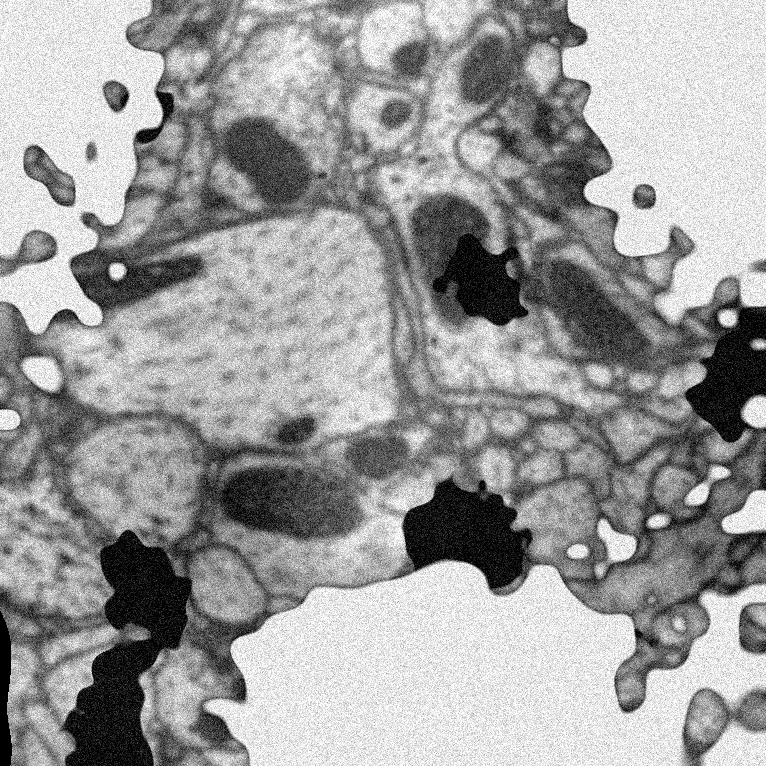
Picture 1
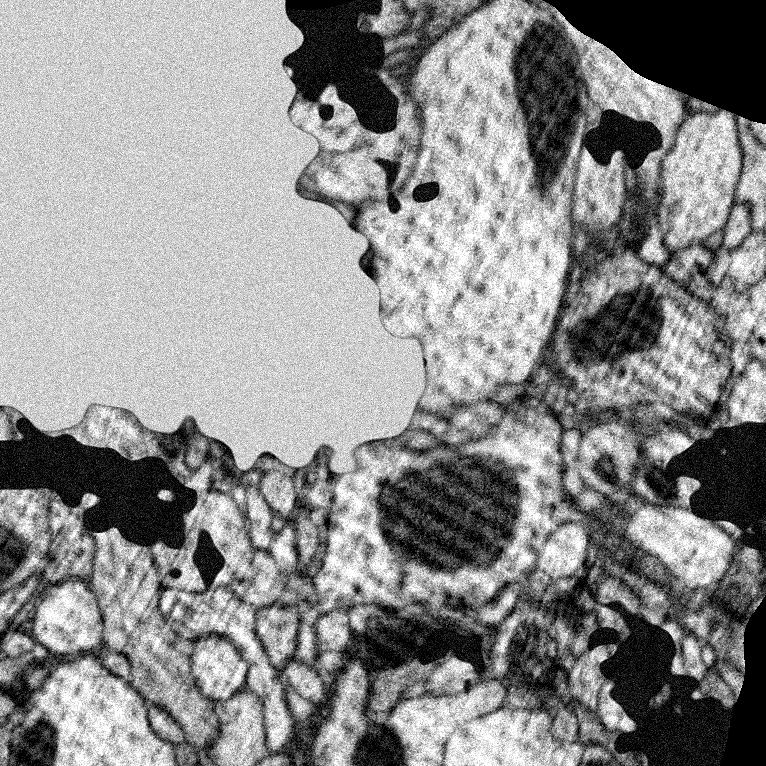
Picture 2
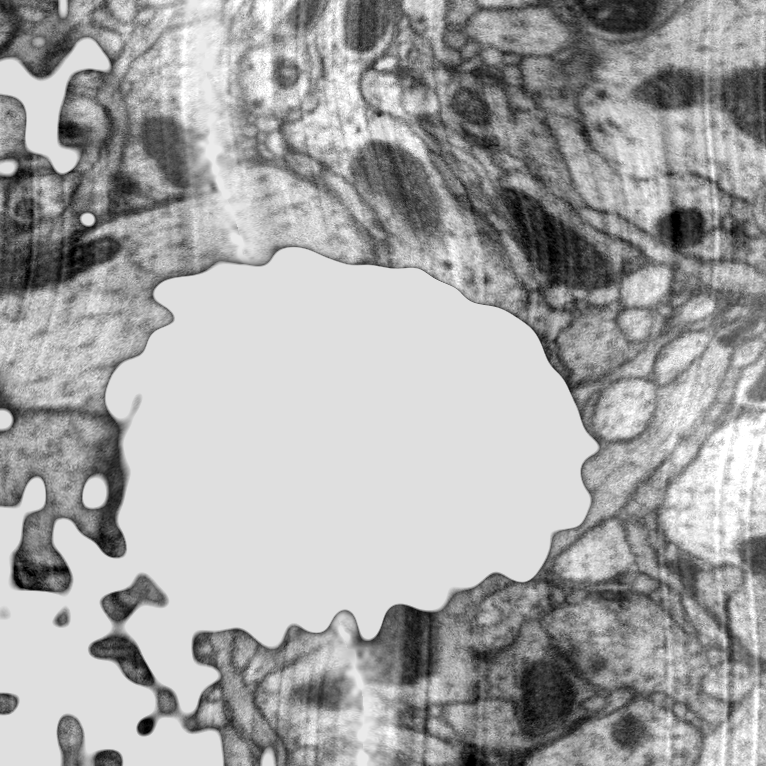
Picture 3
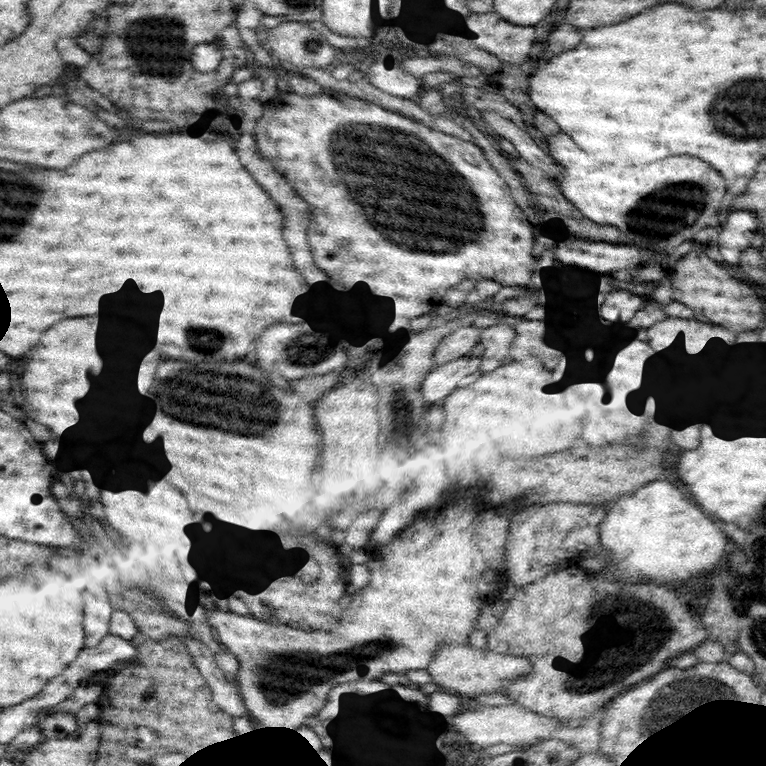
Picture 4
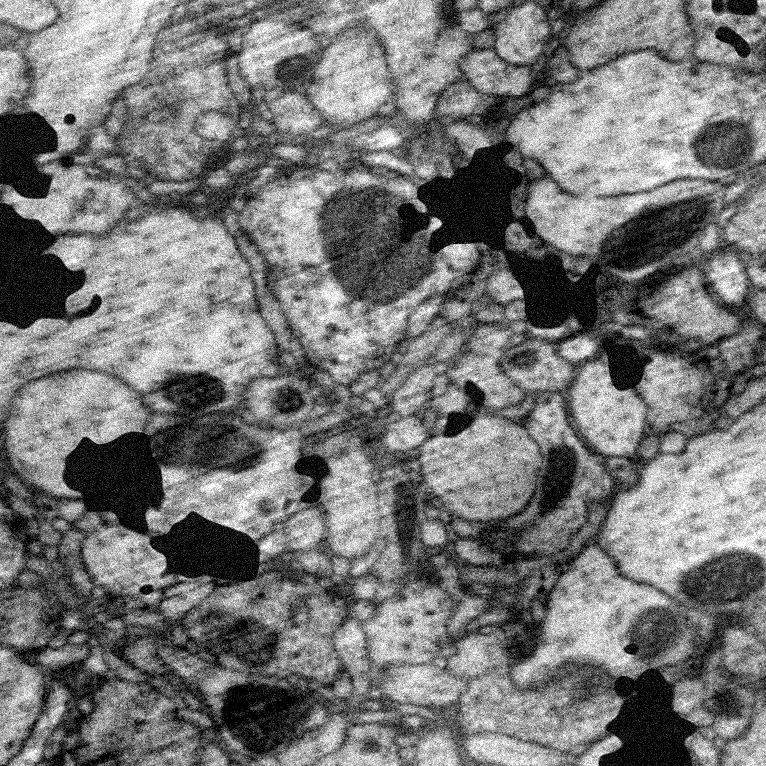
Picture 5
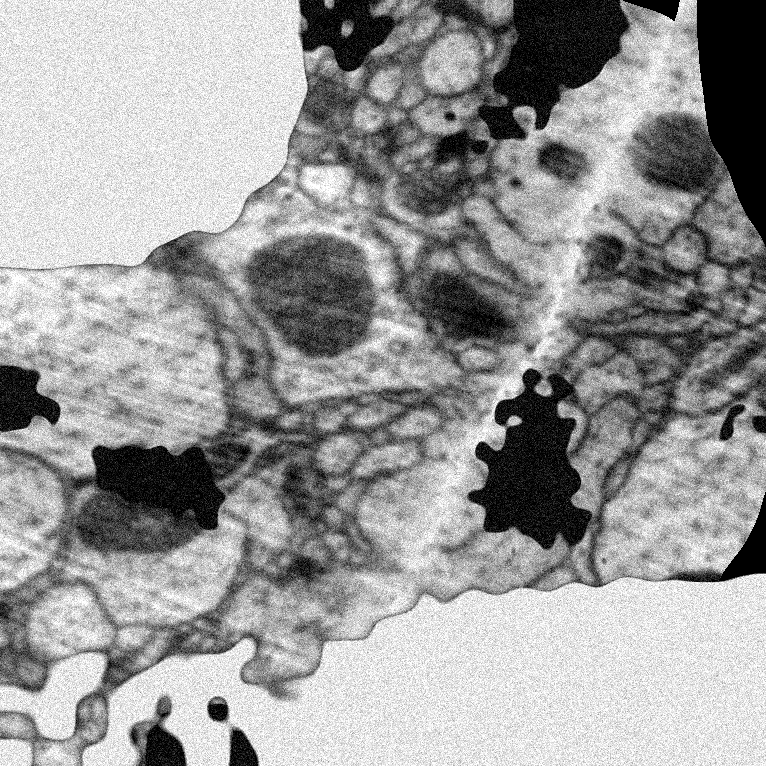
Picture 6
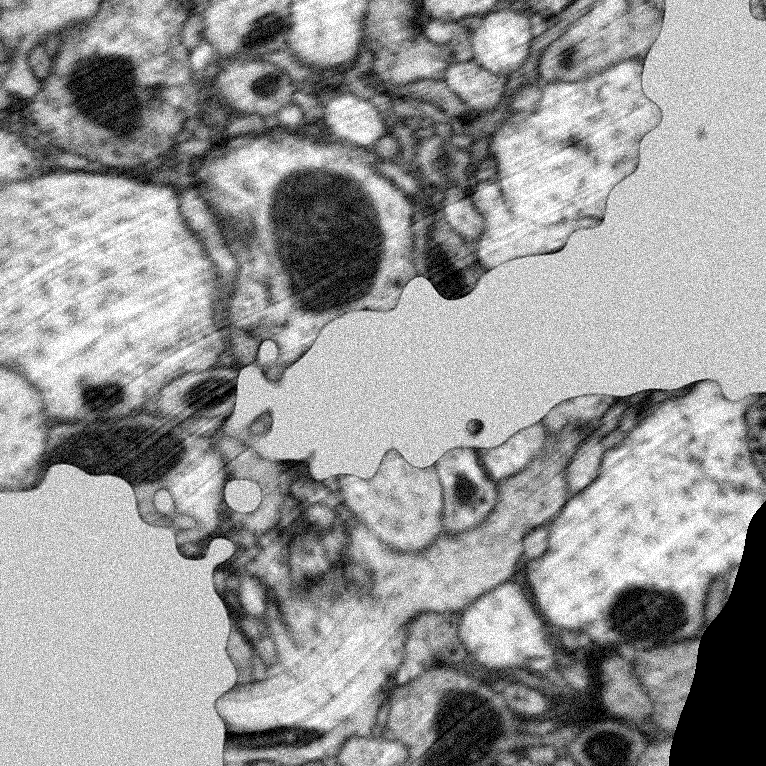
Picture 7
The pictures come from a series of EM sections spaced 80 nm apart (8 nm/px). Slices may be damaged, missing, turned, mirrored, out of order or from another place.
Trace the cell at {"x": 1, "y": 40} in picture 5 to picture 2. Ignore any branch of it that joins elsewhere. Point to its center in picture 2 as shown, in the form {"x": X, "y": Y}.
{"x": 736, "y": 227}

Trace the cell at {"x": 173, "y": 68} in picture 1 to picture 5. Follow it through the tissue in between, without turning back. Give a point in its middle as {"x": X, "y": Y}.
{"x": 27, "y": 5}

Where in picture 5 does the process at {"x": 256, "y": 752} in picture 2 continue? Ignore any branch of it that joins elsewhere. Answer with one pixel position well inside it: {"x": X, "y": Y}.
{"x": 671, "y": 381}

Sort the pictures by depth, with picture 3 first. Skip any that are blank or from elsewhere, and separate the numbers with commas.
3, 1, 6, 2, 7, 4, 5

